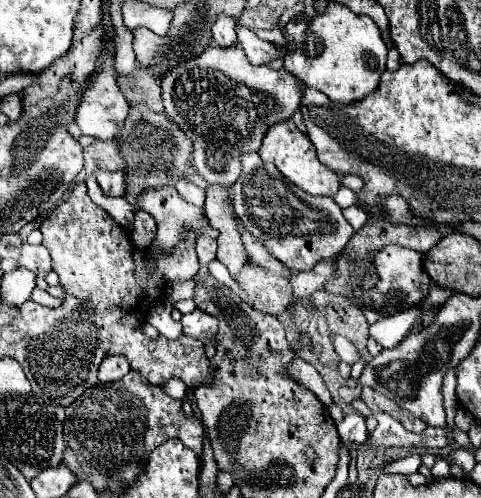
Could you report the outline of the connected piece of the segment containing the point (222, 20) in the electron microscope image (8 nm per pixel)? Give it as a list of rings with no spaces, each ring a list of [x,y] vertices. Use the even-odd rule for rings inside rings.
[[[220,14],[212,26],[212,36],[218,46],[234,46],[236,44],[236,20],[232,16]]]

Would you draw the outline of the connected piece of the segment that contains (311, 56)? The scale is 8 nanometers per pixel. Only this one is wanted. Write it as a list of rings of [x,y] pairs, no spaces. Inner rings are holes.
[[[332,2],[326,12],[314,16],[310,24],[304,16],[298,24],[288,22],[286,34],[294,38],[292,44],[296,48],[282,58],[284,68],[304,86],[320,90],[338,104],[354,104],[378,88],[380,76],[386,70],[388,48],[372,18],[358,16],[348,6]]]

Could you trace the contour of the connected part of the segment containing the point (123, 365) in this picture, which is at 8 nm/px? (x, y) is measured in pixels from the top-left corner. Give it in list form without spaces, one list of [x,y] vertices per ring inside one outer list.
[[[106,356],[100,364],[100,370],[98,370],[98,380],[100,382],[114,382],[114,380],[120,380],[128,374],[130,370],[130,364],[124,356]]]

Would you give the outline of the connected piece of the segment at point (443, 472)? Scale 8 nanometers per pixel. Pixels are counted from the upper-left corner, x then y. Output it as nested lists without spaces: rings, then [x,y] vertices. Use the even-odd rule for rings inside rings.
[[[440,454],[436,456],[436,462],[434,462],[434,466],[430,470],[432,470],[434,478],[448,478],[450,476],[450,466],[446,464],[446,460]]]

